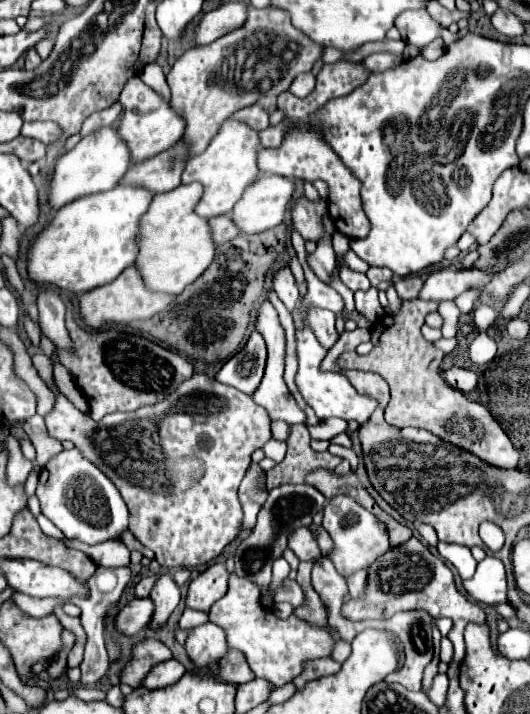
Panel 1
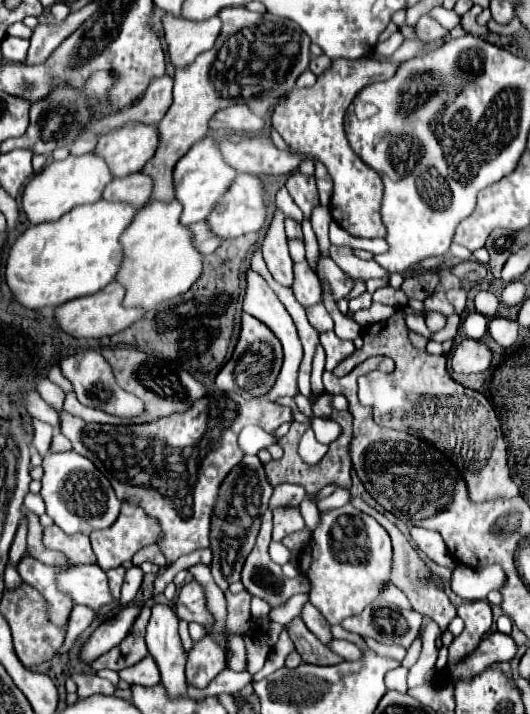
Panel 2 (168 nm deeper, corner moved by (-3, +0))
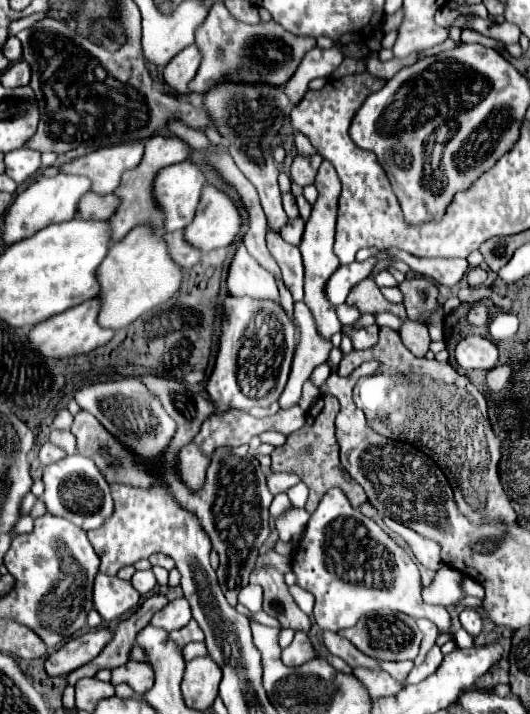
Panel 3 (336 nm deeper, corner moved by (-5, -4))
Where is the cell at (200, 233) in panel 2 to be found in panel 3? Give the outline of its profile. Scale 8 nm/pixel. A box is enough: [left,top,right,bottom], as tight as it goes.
[165,231,201,269]

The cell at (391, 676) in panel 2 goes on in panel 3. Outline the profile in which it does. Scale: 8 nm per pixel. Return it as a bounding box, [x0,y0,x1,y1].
[353,669,403,697]

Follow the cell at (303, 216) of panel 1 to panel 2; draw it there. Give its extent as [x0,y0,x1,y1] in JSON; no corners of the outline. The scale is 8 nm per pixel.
[287,171,319,219]

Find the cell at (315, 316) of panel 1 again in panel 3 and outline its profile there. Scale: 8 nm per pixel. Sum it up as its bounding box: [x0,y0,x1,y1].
[267,227,303,301]

